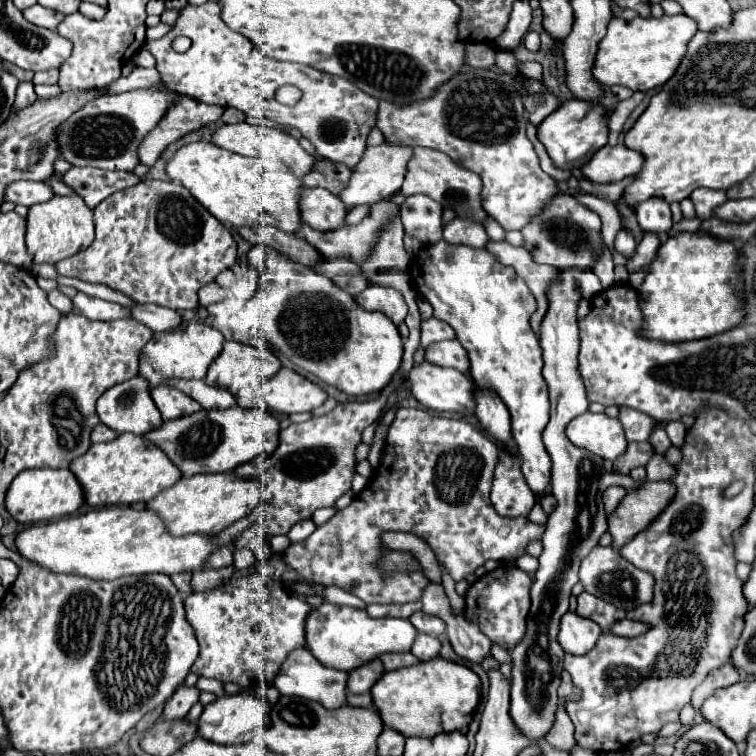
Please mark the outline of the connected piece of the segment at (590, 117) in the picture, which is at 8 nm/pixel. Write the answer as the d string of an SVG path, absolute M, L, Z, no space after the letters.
M579 100L563 102L559 110L549 114L537 126L539 142L545 146L553 164L563 170L585 166L585 162L589 162L589 158L593 158L593 154L607 144L607 132L609 128L605 126L605 108L593 106L589 102L579 102Z

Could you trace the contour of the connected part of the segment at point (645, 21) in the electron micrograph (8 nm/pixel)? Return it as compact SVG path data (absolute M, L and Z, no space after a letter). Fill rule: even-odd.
M685 14L677 16L661 16L661 18L633 18L625 20L619 16L613 16L605 38L599 42L593 76L603 86L627 86L631 90L647 92L651 88L663 86L681 64L681 58L685 58L685 46L697 32L697 22Z

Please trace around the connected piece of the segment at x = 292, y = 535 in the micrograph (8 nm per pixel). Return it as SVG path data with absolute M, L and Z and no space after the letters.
M305 520L305 522L297 522L297 526L293 526L291 530L289 530L289 540L291 542L301 542L301 540L305 540L309 534L313 534L313 530L315 530L317 526L313 524L313 520Z

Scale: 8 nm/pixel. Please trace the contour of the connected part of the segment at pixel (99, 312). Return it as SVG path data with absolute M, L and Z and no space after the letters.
M81 292L73 298L73 306L75 306L73 308L75 314L83 314L89 320L117 320L117 318L129 318L131 316L131 310L121 306L121 304L93 298L93 296L87 296Z

